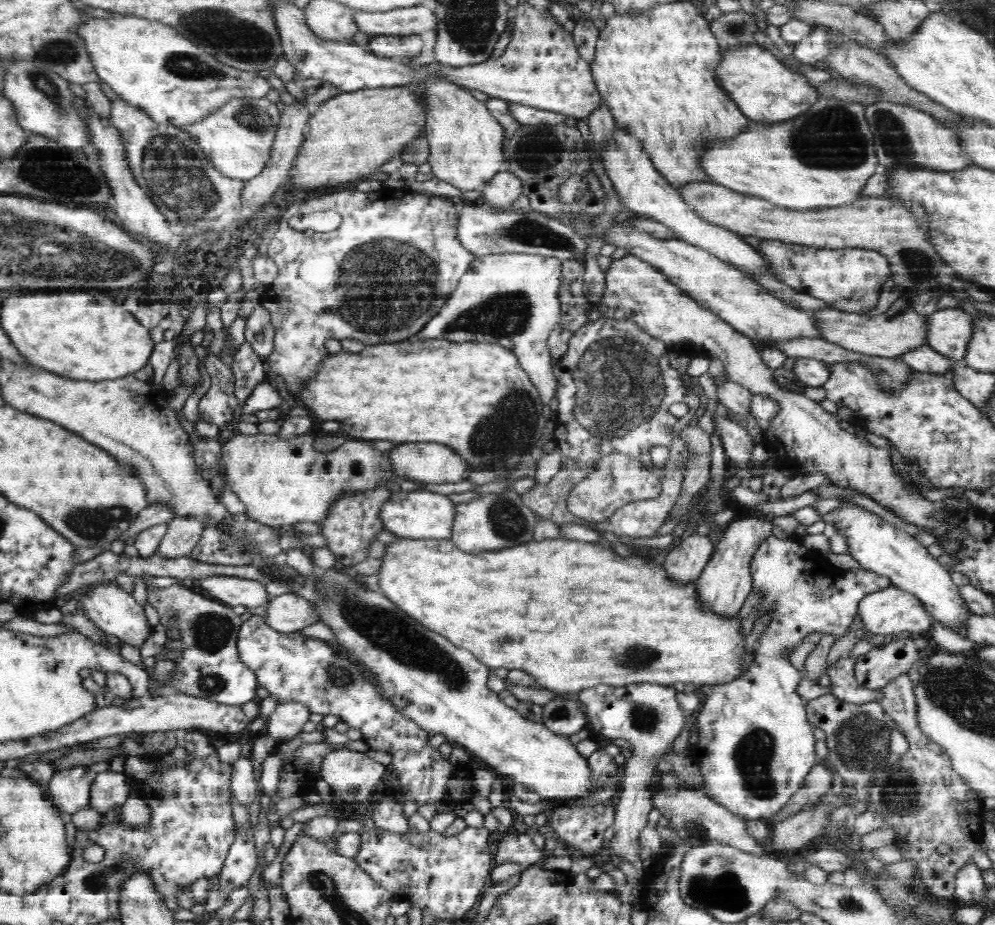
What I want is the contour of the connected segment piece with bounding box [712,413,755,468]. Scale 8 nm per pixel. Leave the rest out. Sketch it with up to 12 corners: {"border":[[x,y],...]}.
{"border":[[720,414],[712,421],[726,458],[741,468],[755,445],[746,428]]}

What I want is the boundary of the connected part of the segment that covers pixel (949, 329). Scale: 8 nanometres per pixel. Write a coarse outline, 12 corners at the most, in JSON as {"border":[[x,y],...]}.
{"border":[[959,308],[924,316],[926,345],[963,361],[972,328]]}

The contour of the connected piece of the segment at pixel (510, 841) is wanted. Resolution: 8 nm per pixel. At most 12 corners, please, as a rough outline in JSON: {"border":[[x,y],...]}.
{"border":[[509,830],[494,864],[539,864],[547,853],[527,833]]}

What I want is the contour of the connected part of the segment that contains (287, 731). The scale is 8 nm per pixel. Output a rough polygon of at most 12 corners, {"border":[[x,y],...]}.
{"border":[[304,704],[276,706],[268,734],[277,744],[303,732],[312,712]]}

